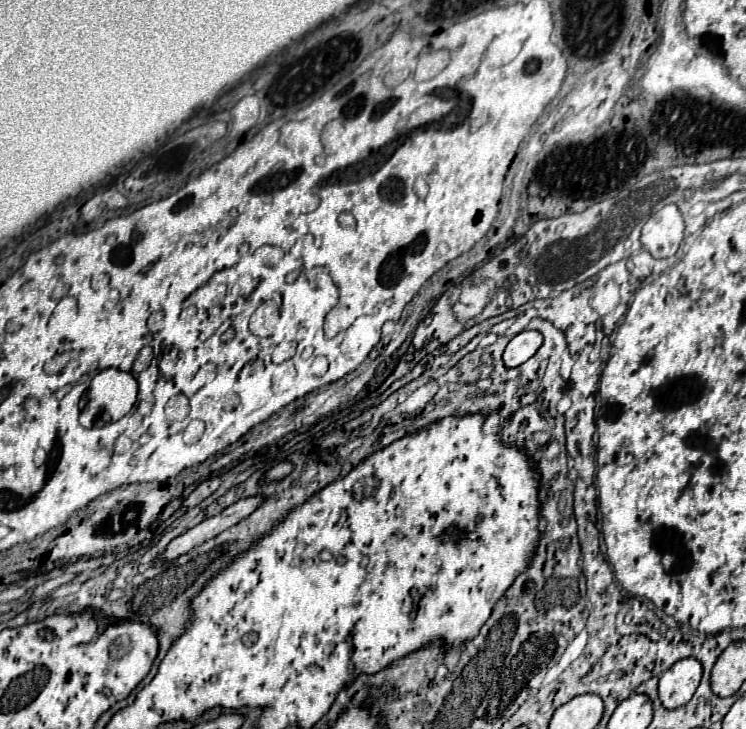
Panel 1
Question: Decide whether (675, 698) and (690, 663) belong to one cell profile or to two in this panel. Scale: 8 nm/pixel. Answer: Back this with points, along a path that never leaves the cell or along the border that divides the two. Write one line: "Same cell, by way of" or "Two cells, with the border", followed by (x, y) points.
Same cell, by way of (677, 697)

